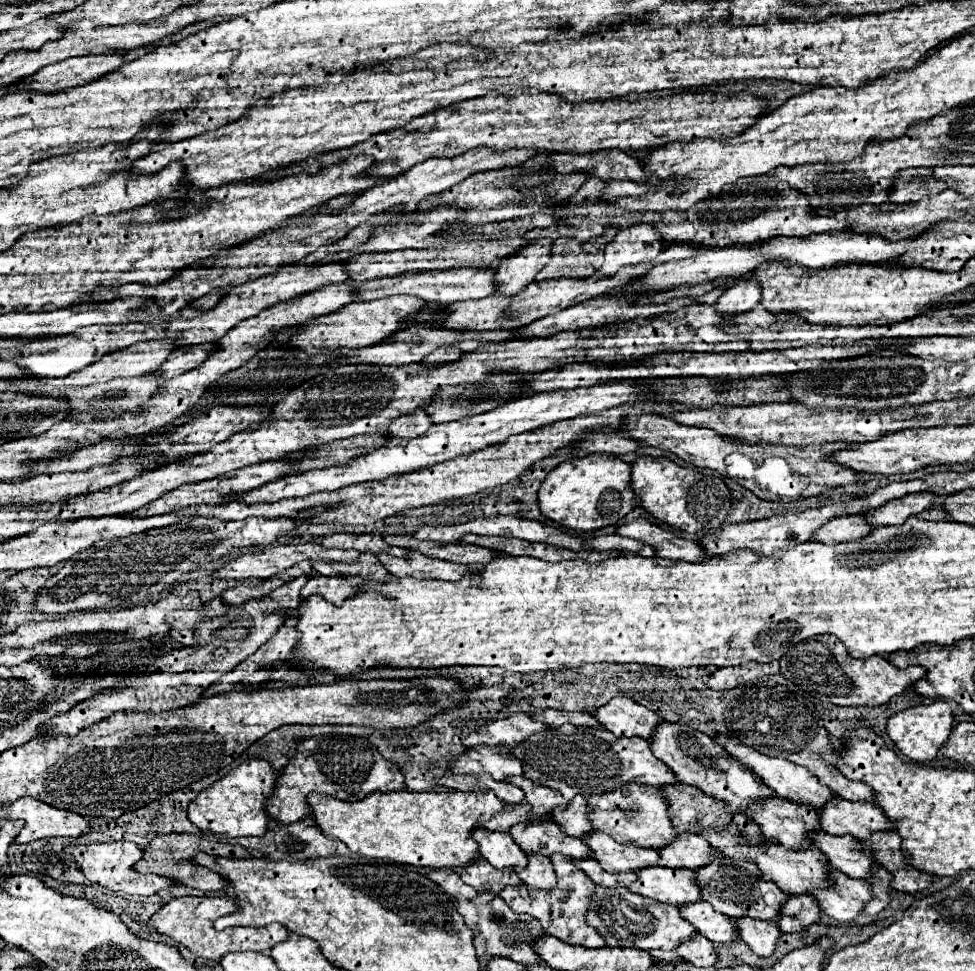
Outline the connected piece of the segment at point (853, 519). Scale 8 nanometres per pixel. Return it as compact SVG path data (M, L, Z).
M843 515L843 517L833 517L829 523L821 525L811 541L819 541L819 543L843 543L843 541L857 541L861 537L865 537L871 531L871 527L867 525L865 517L861 515Z

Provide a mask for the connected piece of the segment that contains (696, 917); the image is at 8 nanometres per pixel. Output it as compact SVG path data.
M695 901L695 903L685 903L679 907L681 917L687 919L695 931L715 945L729 943L733 937L733 923L727 915L717 913L709 903L705 901Z

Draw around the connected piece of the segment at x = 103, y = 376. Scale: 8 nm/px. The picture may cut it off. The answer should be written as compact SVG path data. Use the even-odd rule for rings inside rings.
M143 341L127 349L105 353L99 361L85 367L85 385L111 381L117 377L137 377L159 369L175 349L171 341Z

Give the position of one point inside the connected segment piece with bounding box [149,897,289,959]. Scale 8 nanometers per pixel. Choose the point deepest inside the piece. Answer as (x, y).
(188, 920)

